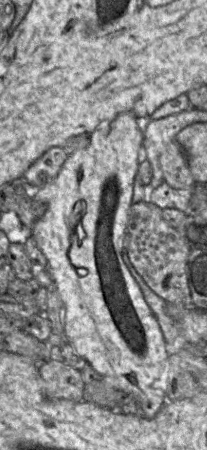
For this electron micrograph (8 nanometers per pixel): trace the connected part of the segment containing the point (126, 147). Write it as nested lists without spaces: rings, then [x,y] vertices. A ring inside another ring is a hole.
[[[121,113],[97,127],[88,136],[85,147],[68,155],[58,175],[35,189],[35,199],[46,205],[46,211],[30,231],[47,259],[47,270],[64,304],[65,342],[103,379],[135,396],[141,403],[143,417],[153,418],[166,404],[169,353],[159,324],[121,254],[143,140],[144,132],[131,113]]]

